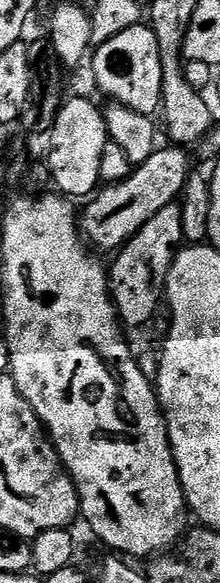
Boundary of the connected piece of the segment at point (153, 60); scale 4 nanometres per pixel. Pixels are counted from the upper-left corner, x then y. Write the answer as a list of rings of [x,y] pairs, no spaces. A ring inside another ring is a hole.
[[[151,26],[131,27],[118,33],[118,37],[110,37],[110,41],[95,48],[91,61],[96,87],[102,94],[109,95],[111,102],[121,103],[126,109],[143,115],[155,116],[160,111],[162,57]]]

